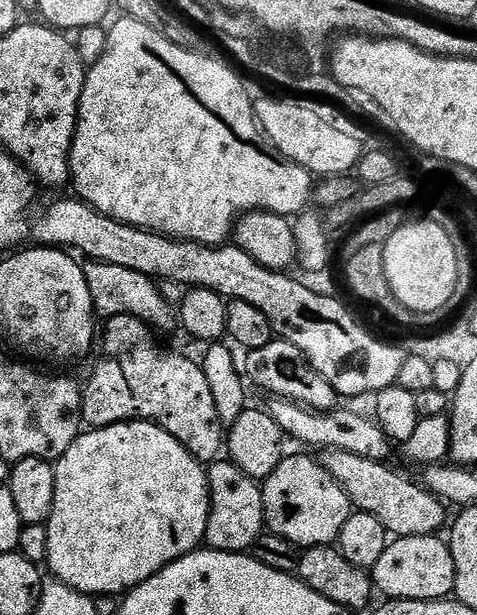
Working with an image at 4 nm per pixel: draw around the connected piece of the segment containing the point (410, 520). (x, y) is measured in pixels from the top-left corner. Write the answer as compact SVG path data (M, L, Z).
M336 448L322 449L317 459L347 491L352 505L360 512L376 516L381 526L385 526L385 530L392 537L433 536L442 533L442 528L444 531L449 520L444 501L428 492L422 483L415 481L414 484L409 477L394 472L389 466L390 463L373 458L361 458L361 454L349 454L349 450Z

